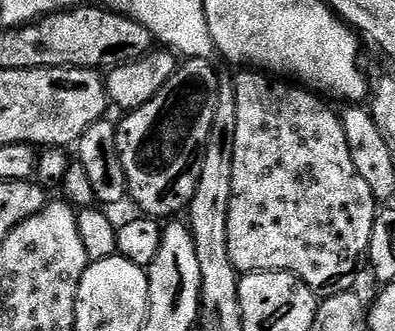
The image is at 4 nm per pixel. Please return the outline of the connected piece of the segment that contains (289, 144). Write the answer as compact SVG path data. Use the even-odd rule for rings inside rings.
M242 71L239 73L242 74L237 74L237 76L234 77L234 90L236 91L236 143L232 151L232 203L228 207L228 255L232 255L232 263L238 268L239 274L291 273L292 275L296 275L312 292L318 294L319 298L331 297L337 293L351 292L351 290L355 288L354 284L358 281L358 272L364 269L364 258L367 256L370 248L372 227L374 226L374 218L376 216L376 202L372 195L372 187L368 187L368 183L364 183L364 179L360 179L360 175L356 171L356 163L352 163L352 151L348 147L348 139L344 135L341 116L339 116L337 112L334 114L333 111L322 102L325 100L323 100L319 94L297 83L291 83L286 79L275 79L273 76L267 75L261 71Z

